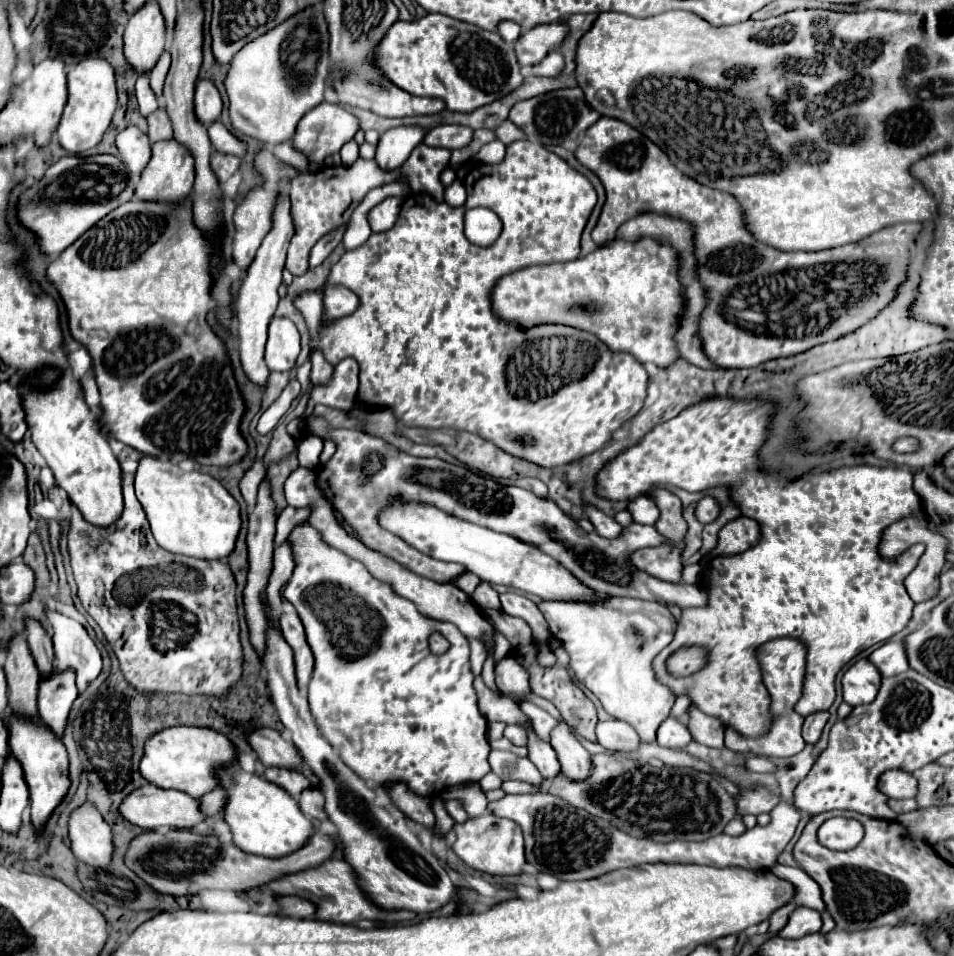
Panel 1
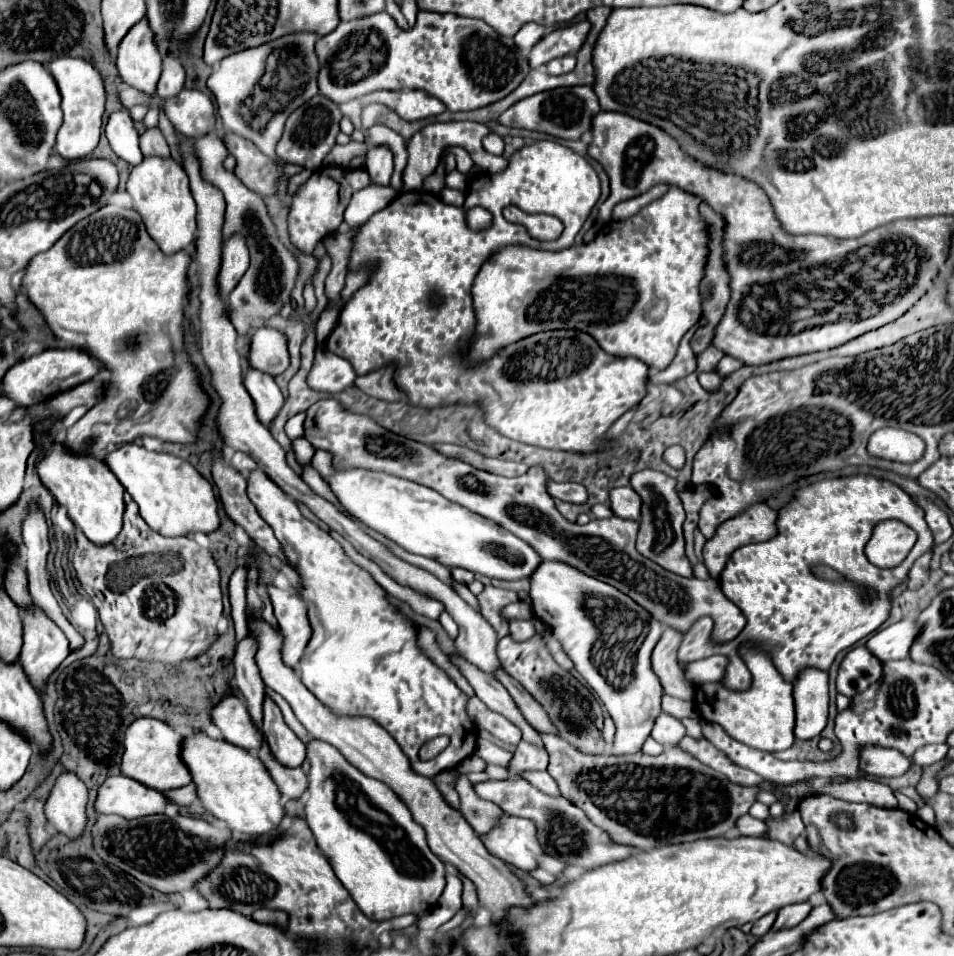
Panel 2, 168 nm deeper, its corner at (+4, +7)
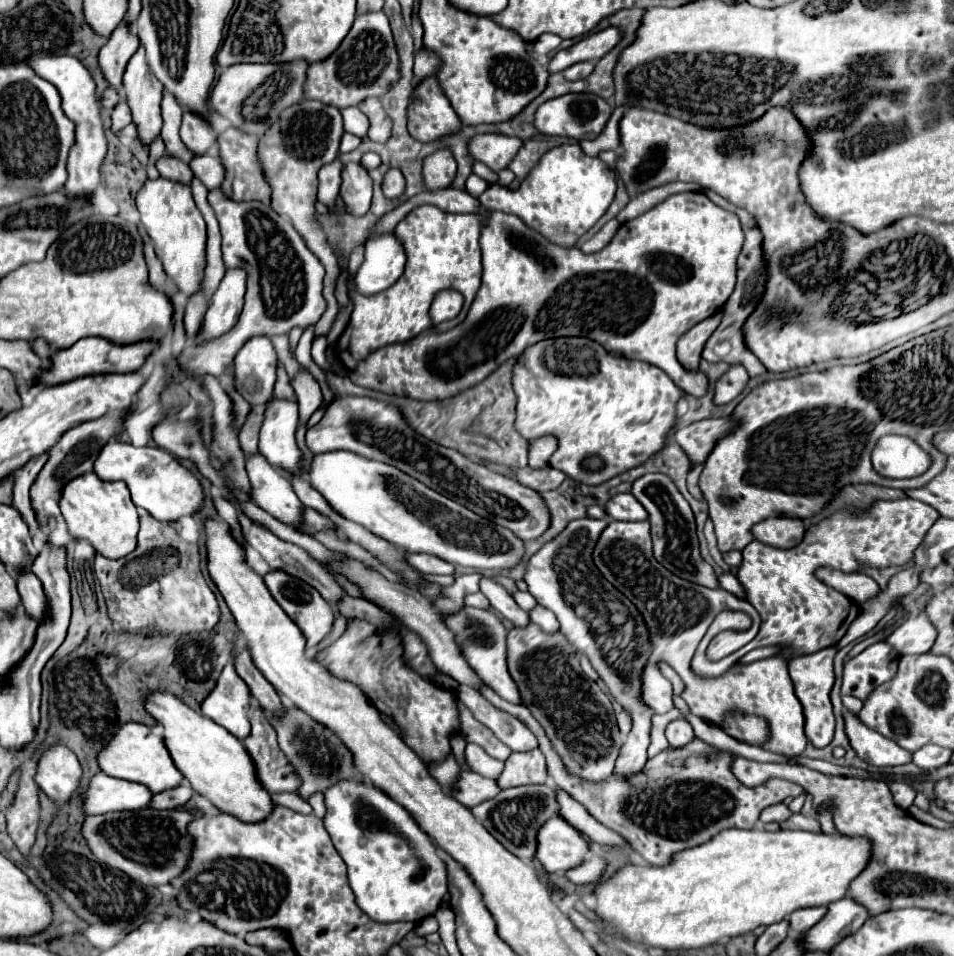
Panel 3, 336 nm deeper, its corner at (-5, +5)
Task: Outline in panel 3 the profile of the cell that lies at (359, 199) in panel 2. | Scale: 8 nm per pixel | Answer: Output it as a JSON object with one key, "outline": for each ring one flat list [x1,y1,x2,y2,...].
{"outline":[[349,162,343,168,343,184,341,184,341,198,345,202,345,208,349,214,363,216,371,206,371,194,373,194,373,182,367,174,367,170,361,164]]}

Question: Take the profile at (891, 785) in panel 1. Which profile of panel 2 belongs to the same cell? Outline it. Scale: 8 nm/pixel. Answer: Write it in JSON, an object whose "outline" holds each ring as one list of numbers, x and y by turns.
{"outline":[[862,746,858,758,860,768,874,776,902,776,912,764,902,752,882,746]]}

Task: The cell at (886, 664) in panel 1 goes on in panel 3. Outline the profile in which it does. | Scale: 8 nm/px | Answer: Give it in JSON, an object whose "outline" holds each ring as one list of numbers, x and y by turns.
{"outline":[[921,612,919,616,903,622,887,642,903,656,903,654,925,654,931,650,937,638,935,626,929,622,927,614]]}

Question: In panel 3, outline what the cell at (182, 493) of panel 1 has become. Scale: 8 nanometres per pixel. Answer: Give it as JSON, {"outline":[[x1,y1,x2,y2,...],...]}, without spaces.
{"outline":[[111,440,103,446,99,458,95,460,95,474,101,480,123,480,131,490,135,506,145,508,155,520,165,524,177,522,183,516,197,514,205,500,203,486,197,476,163,448,137,448,133,444]]}

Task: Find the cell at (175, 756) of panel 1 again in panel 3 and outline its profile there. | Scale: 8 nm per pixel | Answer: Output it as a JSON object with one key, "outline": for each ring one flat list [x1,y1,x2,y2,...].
{"outline":[[129,722,119,728,119,732,113,736,107,748,99,752,99,766,105,774,143,784,155,794,169,788,177,788,183,780,183,774,177,770,177,766,171,760,171,754,165,746,163,736,153,734,149,726,139,724,139,722]]}

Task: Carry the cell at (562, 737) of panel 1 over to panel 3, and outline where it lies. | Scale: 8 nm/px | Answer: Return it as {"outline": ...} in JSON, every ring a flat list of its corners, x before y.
{"outline":[[465,606,455,616,445,618,445,622,455,632,455,638,459,642,461,650,463,650,463,656,467,658,471,668,483,678,483,682,489,688,493,688,507,702,513,702,513,704,521,702,523,704,523,700,519,700,519,688,515,688,515,680,511,680,511,674,507,672,507,660,505,660,505,636,507,636,507,630,497,620,497,616,493,612,487,612,487,610]]}

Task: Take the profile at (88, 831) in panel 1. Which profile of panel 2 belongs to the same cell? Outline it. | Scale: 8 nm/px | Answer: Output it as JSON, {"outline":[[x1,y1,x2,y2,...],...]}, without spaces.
{"outline":[[62,772,48,794,44,814,58,832,78,838,86,826,86,802,84,782,74,772]]}

